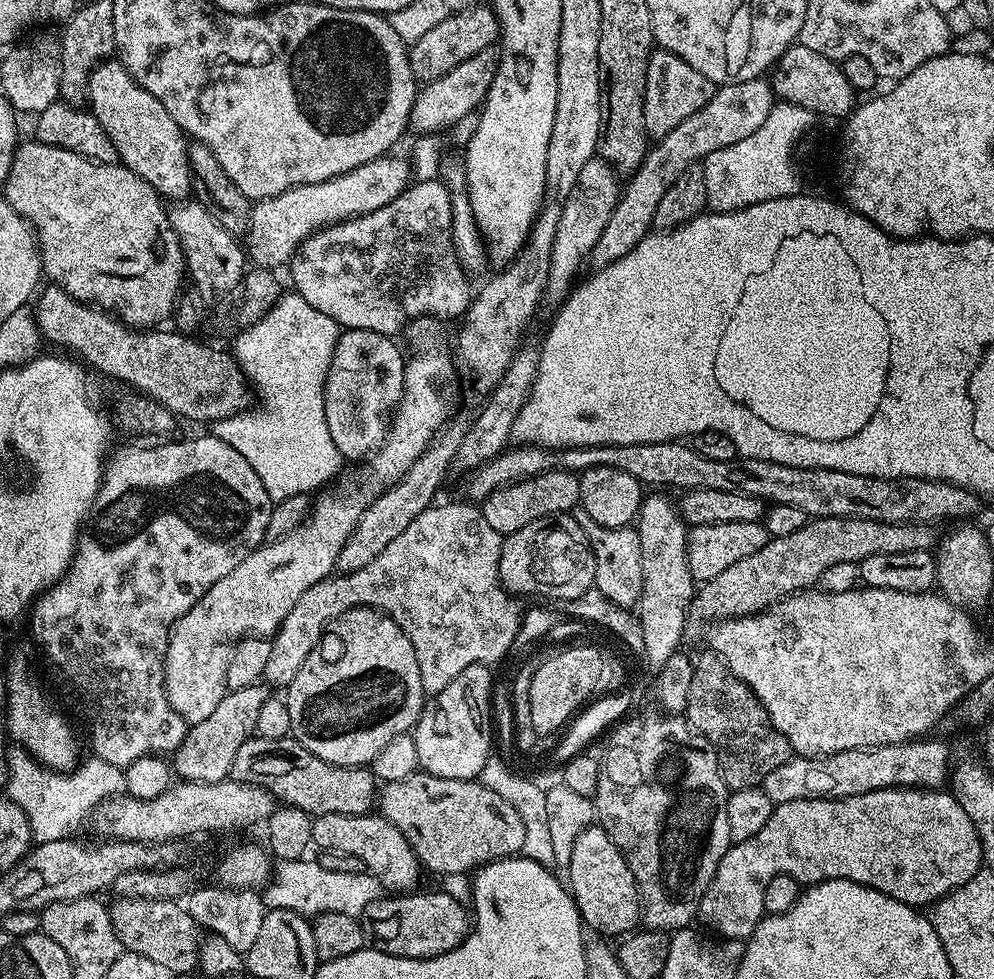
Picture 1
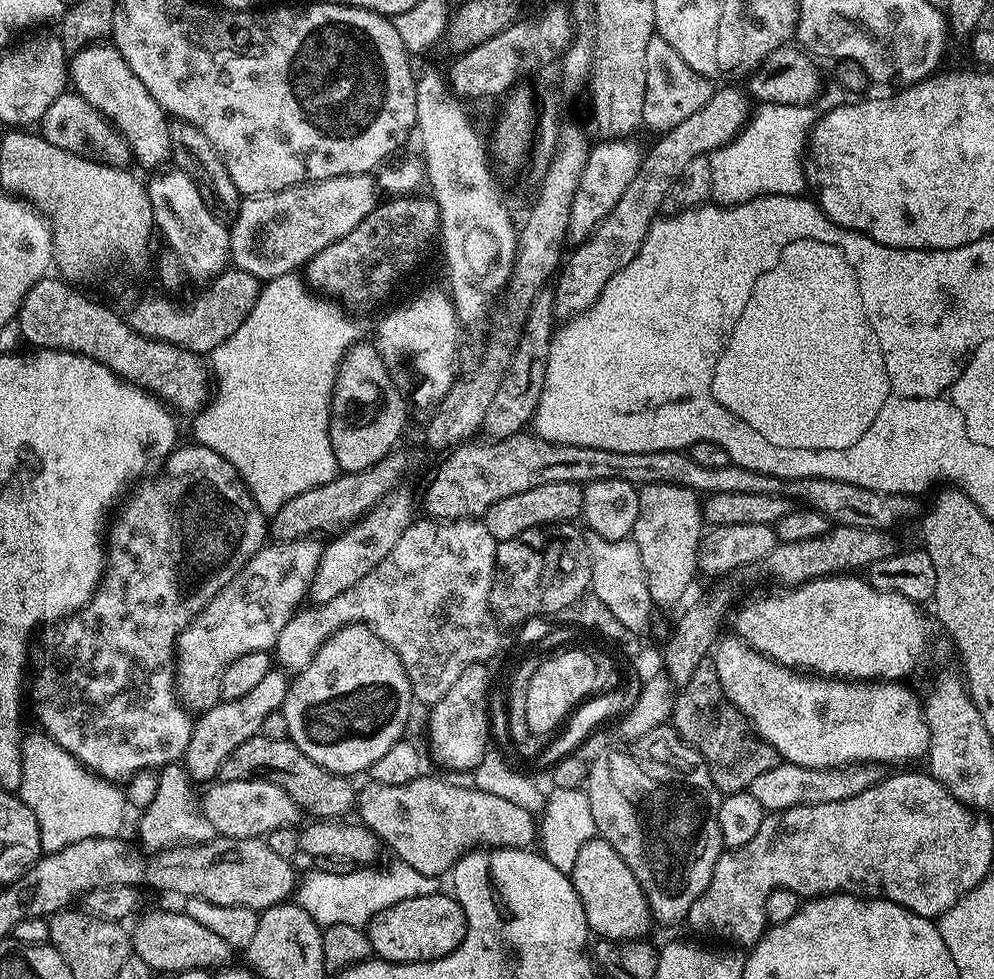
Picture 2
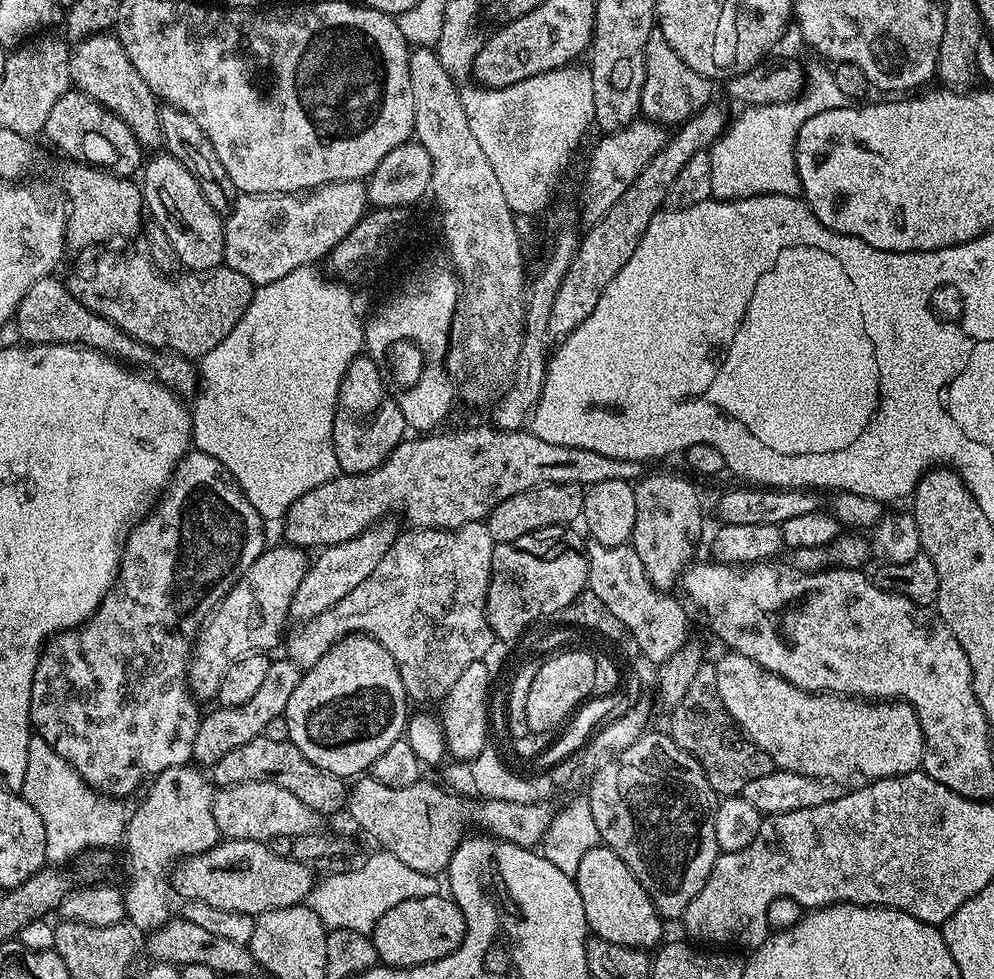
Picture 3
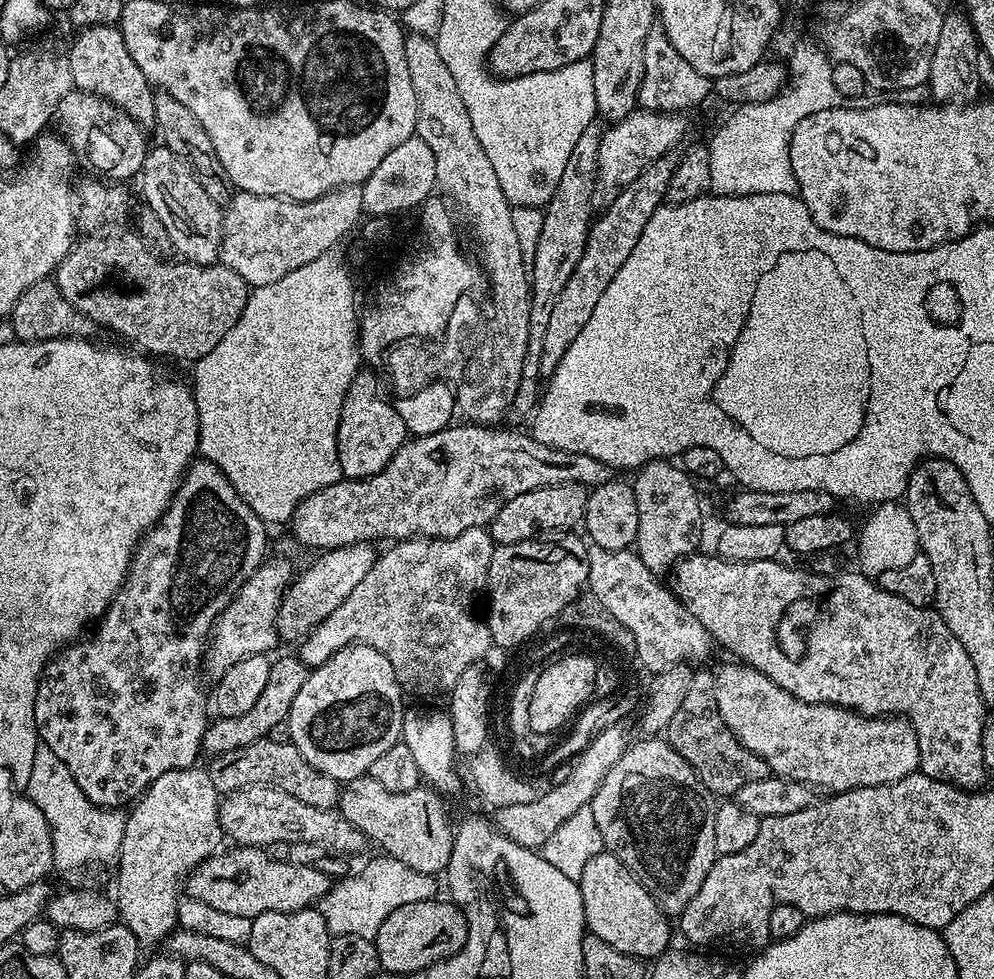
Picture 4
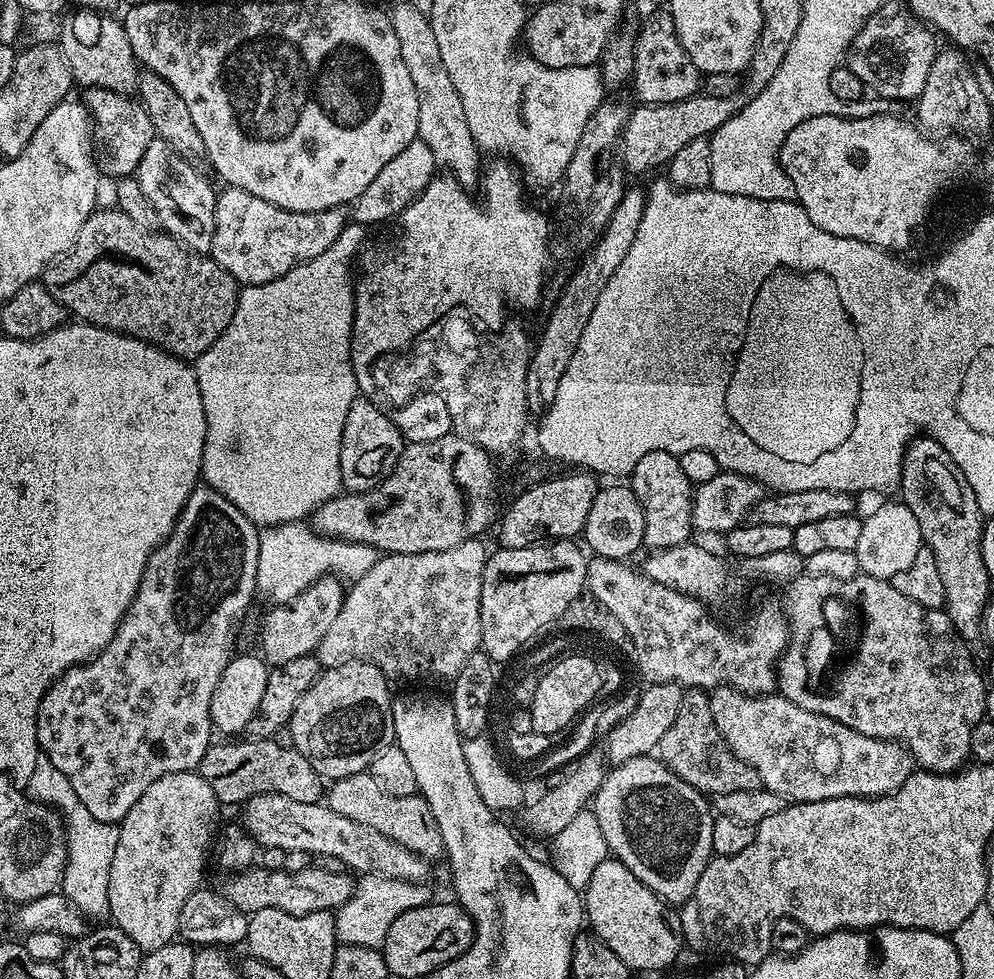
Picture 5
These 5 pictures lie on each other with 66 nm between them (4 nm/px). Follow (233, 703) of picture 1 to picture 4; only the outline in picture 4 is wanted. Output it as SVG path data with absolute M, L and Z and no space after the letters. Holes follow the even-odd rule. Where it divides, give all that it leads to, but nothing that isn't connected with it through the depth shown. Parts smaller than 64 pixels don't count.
M299 655L284 656L281 660L278 658L272 660L272 669L270 678L262 690L262 698L250 706L244 714L237 716L222 716L213 719L204 732L204 737L200 743L201 749L209 757L230 754L230 750L238 750L242 746L250 746L250 742L258 742L265 739L267 731L272 729L277 722L288 719L290 706L294 706L294 698L298 690L302 690L302 685L306 683L310 669L300 661Z

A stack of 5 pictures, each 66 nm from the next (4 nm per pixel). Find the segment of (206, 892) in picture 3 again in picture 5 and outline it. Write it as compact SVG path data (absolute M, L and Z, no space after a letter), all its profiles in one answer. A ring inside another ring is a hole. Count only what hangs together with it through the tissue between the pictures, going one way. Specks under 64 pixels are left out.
M253 866L233 871L225 876L228 877L224 880L222 895L238 910L249 914L271 908L286 910L286 914L295 916L315 912L332 912L341 908L351 898L352 891L357 885L357 881L347 871L333 874L331 870L322 870L315 866L293 872Z

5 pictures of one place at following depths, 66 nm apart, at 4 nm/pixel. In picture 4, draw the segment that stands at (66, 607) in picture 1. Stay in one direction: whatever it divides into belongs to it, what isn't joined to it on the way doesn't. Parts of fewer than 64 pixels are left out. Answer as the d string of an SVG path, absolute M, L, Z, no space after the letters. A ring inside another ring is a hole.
M203 458L193 459L188 471L184 473L180 484L176 487L168 509L162 514L160 523L141 536L132 554L132 561L128 563L124 584L116 591L104 615L99 617L95 625L96 633L89 640L81 639L57 651L44 668L44 675L40 677L40 685L34 698L34 718L39 743L50 746L50 750L54 750L58 758L62 758L66 770L70 770L70 774L76 779L86 798L90 798L90 802L94 802L99 808L123 809L124 804L131 805L166 771L190 768L197 763L196 755L201 755L200 743L210 723L210 704L206 699L206 692L200 689L204 649L212 635L212 628L220 617L220 612L226 610L226 606L238 594L240 587L248 581L250 574L254 574L254 570L264 563L266 559L264 551L268 548L267 531L269 532L269 529L264 521L258 518L258 514L254 514L254 510L250 510L248 503L241 498L238 490L234 490L234 486L218 466Z

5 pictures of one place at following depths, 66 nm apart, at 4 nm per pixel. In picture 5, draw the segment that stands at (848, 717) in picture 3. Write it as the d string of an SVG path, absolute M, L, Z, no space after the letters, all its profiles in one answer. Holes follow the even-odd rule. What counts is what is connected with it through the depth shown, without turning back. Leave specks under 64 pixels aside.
M721 686L711 689L708 701L710 714L714 714L714 722L732 753L754 766L754 770L758 770L761 785L785 801L818 802L847 796L889 796L897 792L902 782L906 782L906 778L910 778L914 771L912 755L903 744L858 734L858 730L842 726L842 722L814 714L802 706L794 706L794 702L782 695L749 694Z

